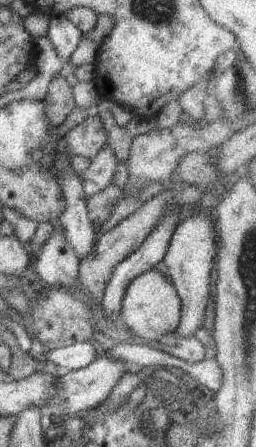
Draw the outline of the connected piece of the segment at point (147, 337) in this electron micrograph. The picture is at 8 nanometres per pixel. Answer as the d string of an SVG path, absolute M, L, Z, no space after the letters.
M152 269L135 277L126 288L121 301L121 321L132 335L140 337L146 344L155 344L166 334L172 333L181 320L181 301L173 283L158 269Z

